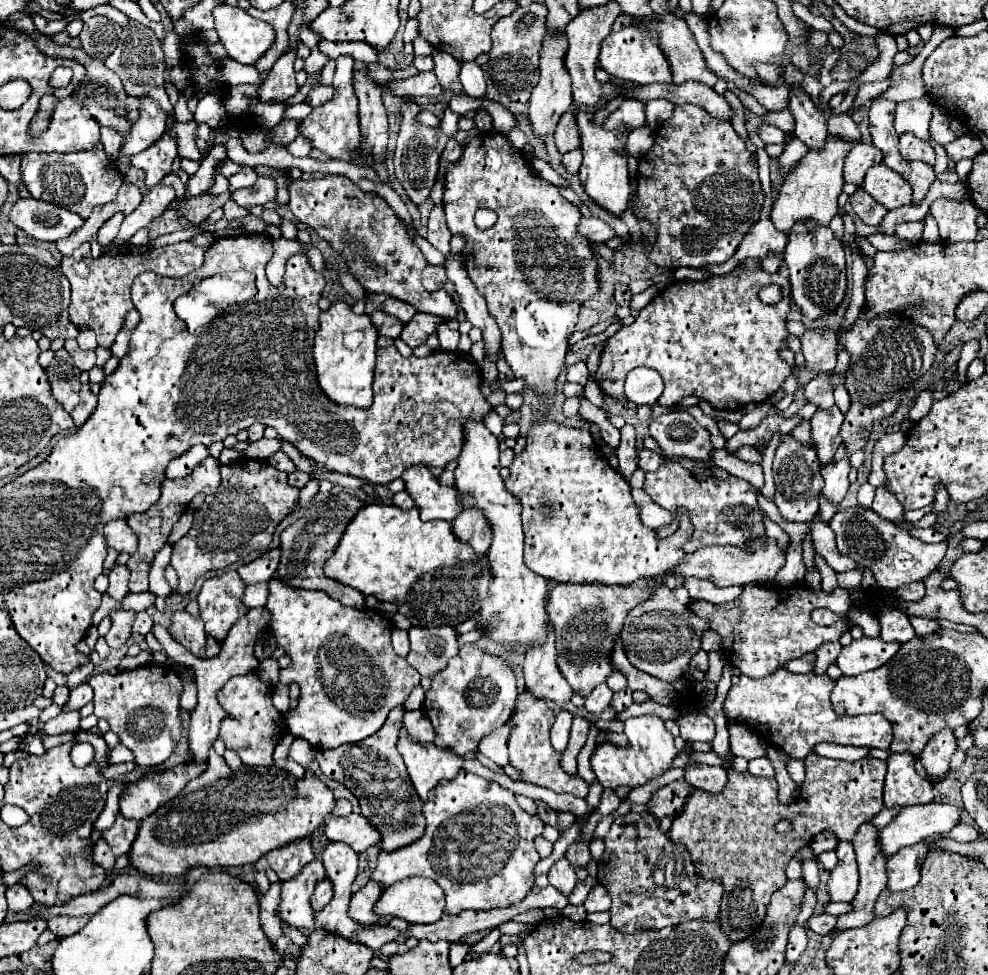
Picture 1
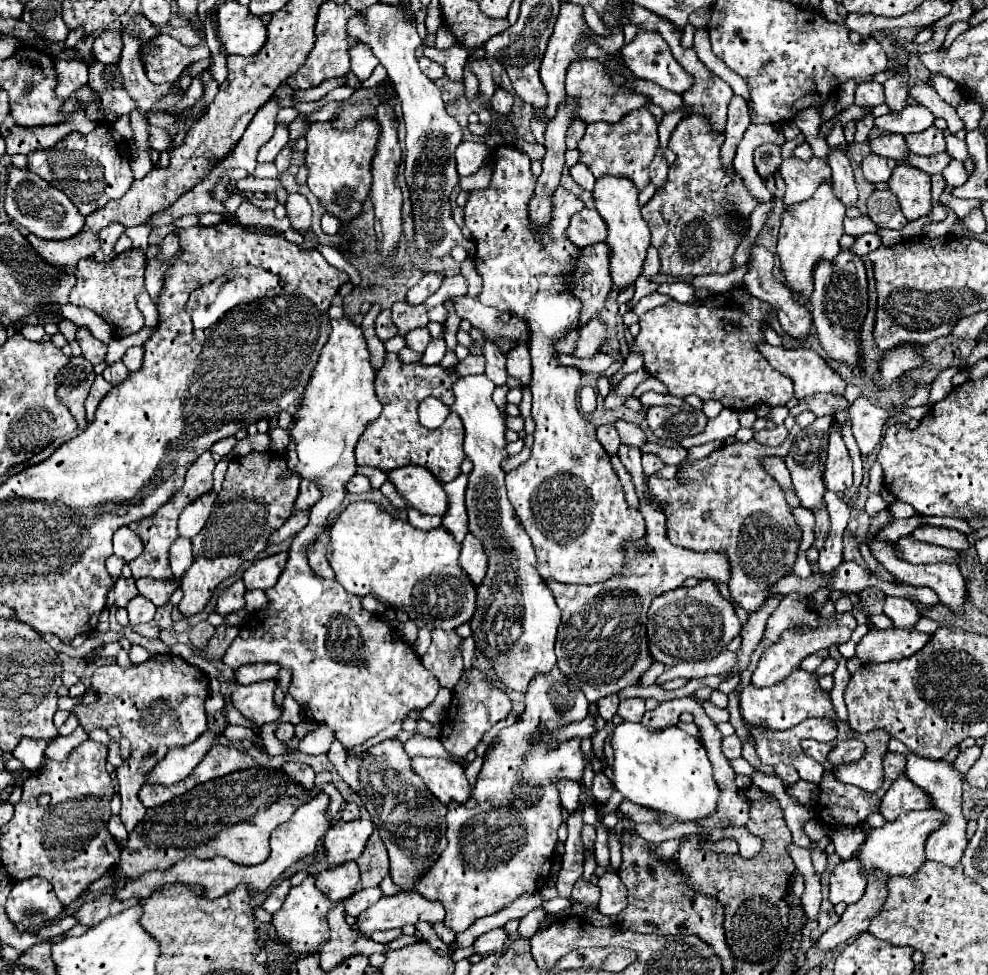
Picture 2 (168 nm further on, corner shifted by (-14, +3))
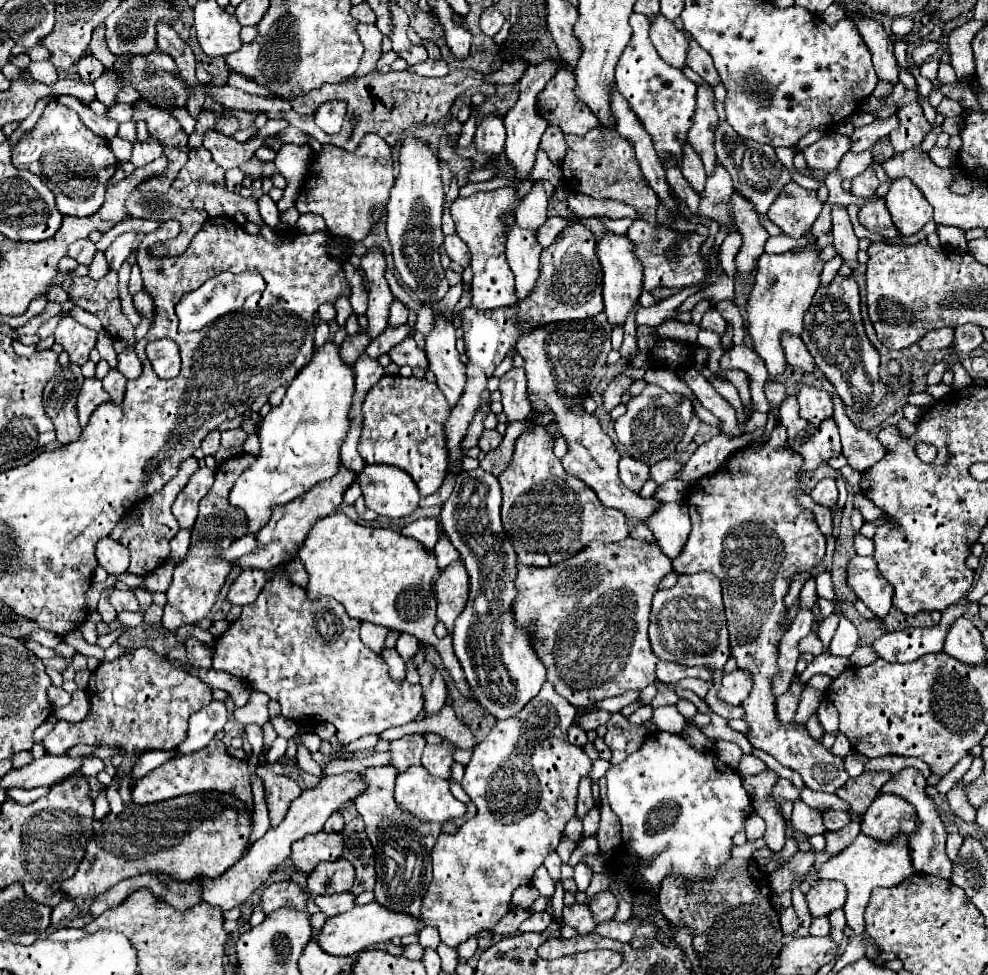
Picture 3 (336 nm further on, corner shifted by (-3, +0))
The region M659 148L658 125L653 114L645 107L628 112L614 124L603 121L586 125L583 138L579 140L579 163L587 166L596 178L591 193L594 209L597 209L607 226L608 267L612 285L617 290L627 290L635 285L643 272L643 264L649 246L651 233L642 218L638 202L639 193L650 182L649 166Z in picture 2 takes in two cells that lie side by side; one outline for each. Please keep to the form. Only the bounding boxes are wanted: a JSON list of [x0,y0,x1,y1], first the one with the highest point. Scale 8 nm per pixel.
[[579,107,659,192],[591,176,651,290]]

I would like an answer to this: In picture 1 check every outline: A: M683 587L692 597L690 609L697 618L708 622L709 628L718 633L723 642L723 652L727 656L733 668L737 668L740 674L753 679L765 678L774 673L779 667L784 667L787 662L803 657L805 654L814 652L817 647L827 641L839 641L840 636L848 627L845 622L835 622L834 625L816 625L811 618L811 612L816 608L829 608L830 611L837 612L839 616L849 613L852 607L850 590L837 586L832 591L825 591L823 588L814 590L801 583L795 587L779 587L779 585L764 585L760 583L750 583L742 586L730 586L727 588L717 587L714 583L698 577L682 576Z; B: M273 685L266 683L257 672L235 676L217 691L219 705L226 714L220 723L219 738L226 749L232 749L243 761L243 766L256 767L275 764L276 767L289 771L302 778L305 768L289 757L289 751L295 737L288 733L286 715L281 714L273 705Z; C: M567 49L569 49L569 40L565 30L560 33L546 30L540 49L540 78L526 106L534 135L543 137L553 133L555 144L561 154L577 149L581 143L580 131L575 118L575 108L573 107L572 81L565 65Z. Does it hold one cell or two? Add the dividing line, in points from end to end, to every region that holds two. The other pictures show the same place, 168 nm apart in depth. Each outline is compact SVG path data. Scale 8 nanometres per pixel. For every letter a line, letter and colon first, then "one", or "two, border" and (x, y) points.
A: two, border (742, 586), (738, 596), (727, 602), (715, 603), (703, 599), (692, 600)
B: two, border (287, 731), (273, 749), (274, 763)
C: two, border (572, 106), (558, 119), (554, 133)

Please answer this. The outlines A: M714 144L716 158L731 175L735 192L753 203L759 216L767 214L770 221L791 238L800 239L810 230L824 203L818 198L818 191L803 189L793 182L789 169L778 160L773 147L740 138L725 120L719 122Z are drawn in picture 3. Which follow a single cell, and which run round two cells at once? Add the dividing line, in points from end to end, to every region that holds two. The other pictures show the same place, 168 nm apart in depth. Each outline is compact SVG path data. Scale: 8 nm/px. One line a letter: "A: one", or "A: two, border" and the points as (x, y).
A: two, border (792, 182), (788, 182), (773, 198), (767, 214)

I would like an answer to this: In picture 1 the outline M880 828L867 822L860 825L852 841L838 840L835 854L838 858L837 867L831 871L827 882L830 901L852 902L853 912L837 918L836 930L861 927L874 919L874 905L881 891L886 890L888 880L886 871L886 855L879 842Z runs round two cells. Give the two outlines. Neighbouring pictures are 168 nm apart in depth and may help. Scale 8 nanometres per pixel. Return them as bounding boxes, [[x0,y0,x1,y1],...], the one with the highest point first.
[[836,822,888,931],[827,840,858,902]]

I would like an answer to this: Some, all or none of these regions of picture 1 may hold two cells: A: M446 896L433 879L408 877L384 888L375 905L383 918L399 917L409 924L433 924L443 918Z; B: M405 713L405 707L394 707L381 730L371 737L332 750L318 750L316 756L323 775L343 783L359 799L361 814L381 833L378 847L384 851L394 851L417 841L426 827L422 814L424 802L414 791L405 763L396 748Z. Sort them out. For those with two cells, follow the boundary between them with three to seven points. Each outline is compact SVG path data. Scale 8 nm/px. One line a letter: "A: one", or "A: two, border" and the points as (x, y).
A: one
B: one

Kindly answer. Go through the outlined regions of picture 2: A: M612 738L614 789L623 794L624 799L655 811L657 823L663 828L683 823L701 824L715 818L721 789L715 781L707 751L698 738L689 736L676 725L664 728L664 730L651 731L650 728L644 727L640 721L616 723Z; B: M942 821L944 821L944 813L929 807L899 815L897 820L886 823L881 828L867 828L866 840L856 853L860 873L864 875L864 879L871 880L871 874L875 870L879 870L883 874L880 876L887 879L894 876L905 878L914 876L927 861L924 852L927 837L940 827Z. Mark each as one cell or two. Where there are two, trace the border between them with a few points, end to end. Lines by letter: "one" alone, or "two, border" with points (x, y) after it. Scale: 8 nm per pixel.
A: one
B: one

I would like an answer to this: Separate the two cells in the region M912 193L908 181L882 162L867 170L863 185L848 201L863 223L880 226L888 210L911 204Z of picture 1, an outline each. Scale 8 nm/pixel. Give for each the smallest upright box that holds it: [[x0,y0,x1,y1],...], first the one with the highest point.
[[863,163,911,210],[848,186,888,226]]

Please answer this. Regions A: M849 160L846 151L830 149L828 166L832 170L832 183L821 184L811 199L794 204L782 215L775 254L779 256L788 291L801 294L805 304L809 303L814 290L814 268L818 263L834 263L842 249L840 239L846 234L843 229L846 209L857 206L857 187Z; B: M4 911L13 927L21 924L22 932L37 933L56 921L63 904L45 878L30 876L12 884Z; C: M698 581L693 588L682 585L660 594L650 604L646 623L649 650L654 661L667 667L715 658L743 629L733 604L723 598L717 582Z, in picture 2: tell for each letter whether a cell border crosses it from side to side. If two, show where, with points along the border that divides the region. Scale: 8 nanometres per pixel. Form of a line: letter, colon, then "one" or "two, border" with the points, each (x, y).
A: two, border (832, 182), (834, 195), (846, 208)
B: one
C: one

